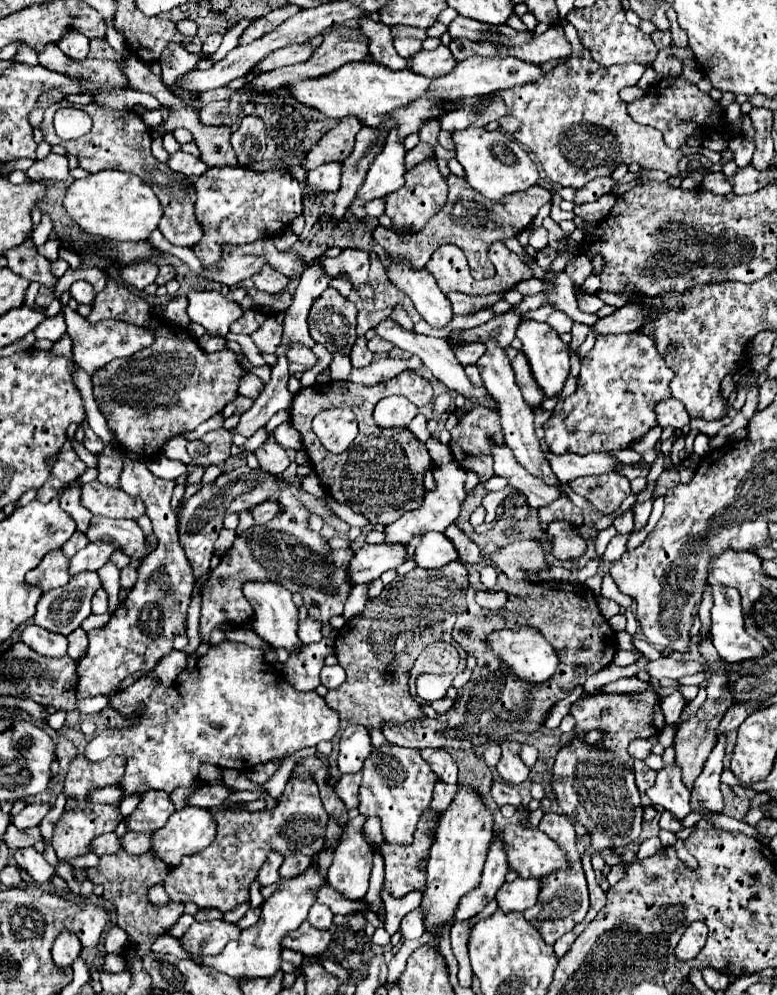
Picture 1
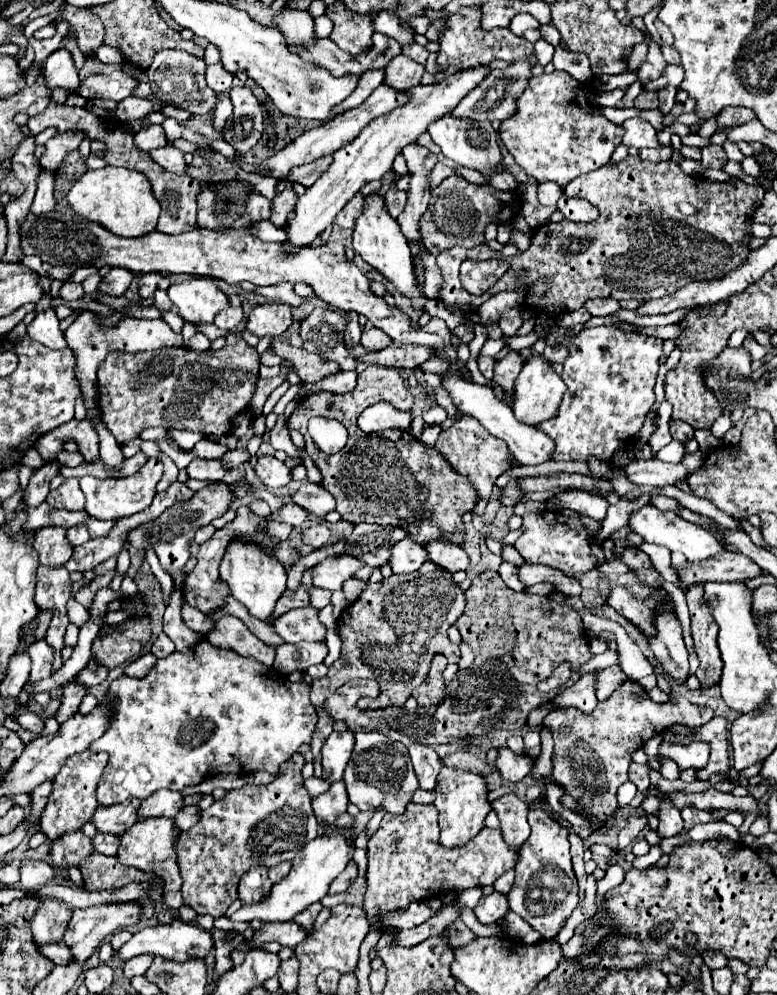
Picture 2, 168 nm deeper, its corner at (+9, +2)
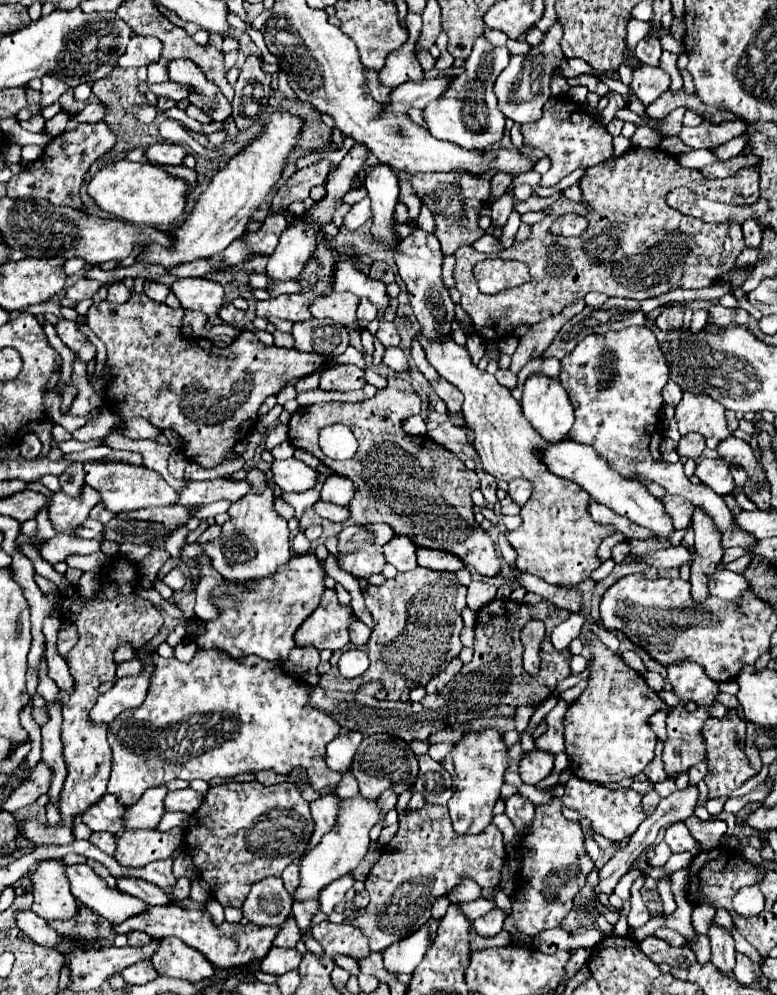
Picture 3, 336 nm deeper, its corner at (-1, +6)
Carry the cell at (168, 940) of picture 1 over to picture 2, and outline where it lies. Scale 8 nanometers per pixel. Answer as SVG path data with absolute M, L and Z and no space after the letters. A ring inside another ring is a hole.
M139 955L138 957L126 961L124 967L122 967L124 977L132 979L135 976L144 975L146 970L150 967L153 959L154 955Z

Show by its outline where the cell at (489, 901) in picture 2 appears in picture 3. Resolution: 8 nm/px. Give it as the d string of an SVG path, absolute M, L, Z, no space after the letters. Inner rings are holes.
M494 907L490 913L478 917L476 921L472 921L472 925L474 925L474 929L476 929L480 935L492 937L492 935L496 935L496 933L502 931L504 921L506 921L506 913L504 913L500 907Z

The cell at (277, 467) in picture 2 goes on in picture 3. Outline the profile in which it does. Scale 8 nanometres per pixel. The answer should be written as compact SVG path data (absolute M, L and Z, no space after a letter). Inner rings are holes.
M290 457L284 461L274 461L272 475L274 475L274 483L284 491L306 491L316 485L318 471Z

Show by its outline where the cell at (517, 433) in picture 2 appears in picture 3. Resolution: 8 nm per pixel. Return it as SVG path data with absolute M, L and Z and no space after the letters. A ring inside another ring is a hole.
M564 439L564 441L558 441L558 443L546 443L546 447L538 453L538 457L542 459L542 463L554 475L572 479L574 483L578 483L580 487L584 487L584 491L588 491L594 499L598 499L598 503L610 507L618 515L624 515L624 517L632 519L634 523L650 529L656 537L668 539L668 537L672 537L676 533L672 517L664 509L662 501L656 499L656 497L652 497L642 483L626 479L626 477L618 475L614 469L610 469L606 465L606 461L592 447L586 447L586 445L576 443L572 439Z

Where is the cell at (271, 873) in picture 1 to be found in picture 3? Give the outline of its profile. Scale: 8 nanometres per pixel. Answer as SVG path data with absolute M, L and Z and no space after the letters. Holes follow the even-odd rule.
M266 877L252 883L242 911L254 925L282 925L292 909L290 893L284 889L280 877Z

